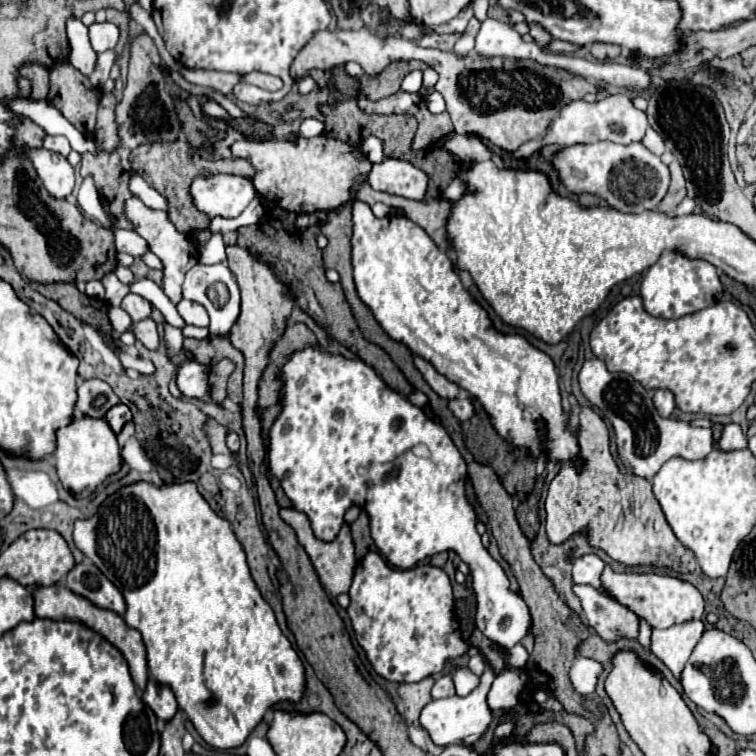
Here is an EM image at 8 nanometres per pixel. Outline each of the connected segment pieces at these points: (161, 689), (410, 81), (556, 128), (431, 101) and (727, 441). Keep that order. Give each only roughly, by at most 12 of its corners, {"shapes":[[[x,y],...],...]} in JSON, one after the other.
{"shapes":[[[148,681],[142,701],[164,723],[170,721],[178,703],[174,693]],[[412,71],[404,77],[402,91],[418,93],[422,71]],[[628,95],[572,101],[544,137],[510,153],[542,145],[642,141],[646,113]],[[434,91],[425,100],[433,114],[446,111],[442,95]],[[726,424],[718,448],[748,448],[746,434],[737,424]]]}

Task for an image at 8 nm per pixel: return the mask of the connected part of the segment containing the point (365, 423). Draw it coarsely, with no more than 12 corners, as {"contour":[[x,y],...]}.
{"contour":[[294,351],[268,469],[316,539],[368,515],[394,567],[454,551],[476,627],[530,611],[480,543],[466,461],[370,365]]}

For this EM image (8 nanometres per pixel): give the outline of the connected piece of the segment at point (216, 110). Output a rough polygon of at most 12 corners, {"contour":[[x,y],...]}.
{"contour":[[206,101],[202,111],[208,117],[230,119],[228,111],[216,101]]}

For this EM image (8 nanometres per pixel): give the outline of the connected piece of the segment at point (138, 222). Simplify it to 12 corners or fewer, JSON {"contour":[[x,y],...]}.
{"contour":[[126,199],[124,217],[162,261],[162,291],[174,305],[198,263],[190,239],[164,211]]}

